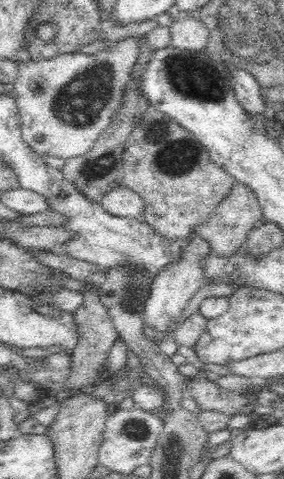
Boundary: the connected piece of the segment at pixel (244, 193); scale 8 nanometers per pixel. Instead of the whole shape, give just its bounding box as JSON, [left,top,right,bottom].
[191,183,262,257]

